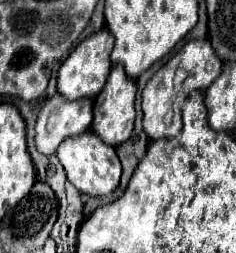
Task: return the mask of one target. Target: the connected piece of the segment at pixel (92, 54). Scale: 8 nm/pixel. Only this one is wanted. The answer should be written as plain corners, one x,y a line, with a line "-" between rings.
100,29
98,33
84,39
70,53
70,57
62,63
62,67
58,71
58,93
66,95
66,99
70,99
70,101
80,99
80,97
94,99
104,89
106,79
110,75
110,69
112,69
110,53
112,53
112,35
106,29

